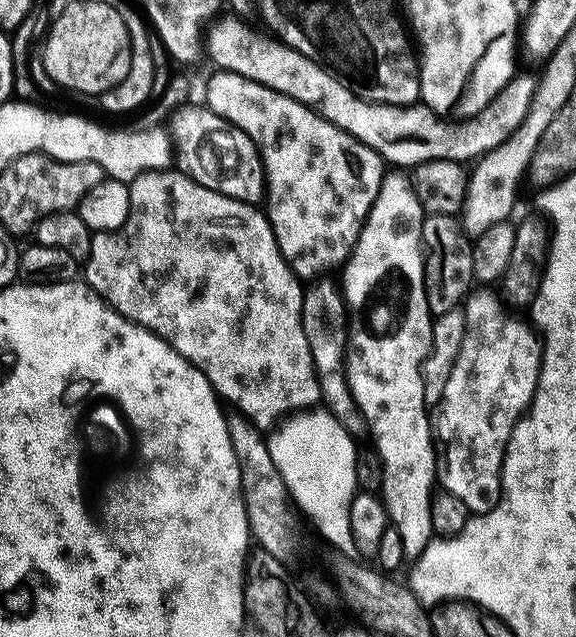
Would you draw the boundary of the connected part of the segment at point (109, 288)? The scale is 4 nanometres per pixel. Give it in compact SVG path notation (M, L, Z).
M164 169L161 171L146 171L129 183L129 217L125 225L116 231L97 231L91 236L91 253L85 260L85 282L106 301L114 311L121 313L127 319L147 327L160 335L166 343L171 344L181 357L185 357L211 383L215 394L220 400L232 403L234 410L244 415L254 427L271 429L284 417L304 409L311 409L320 402L318 375L314 369L313 354L305 339L302 329L302 303L305 292L304 284L291 266L283 260L283 254L275 240L271 222L266 214L256 204L243 203L239 199L229 197L225 193L217 193L197 180L189 178L184 171Z

